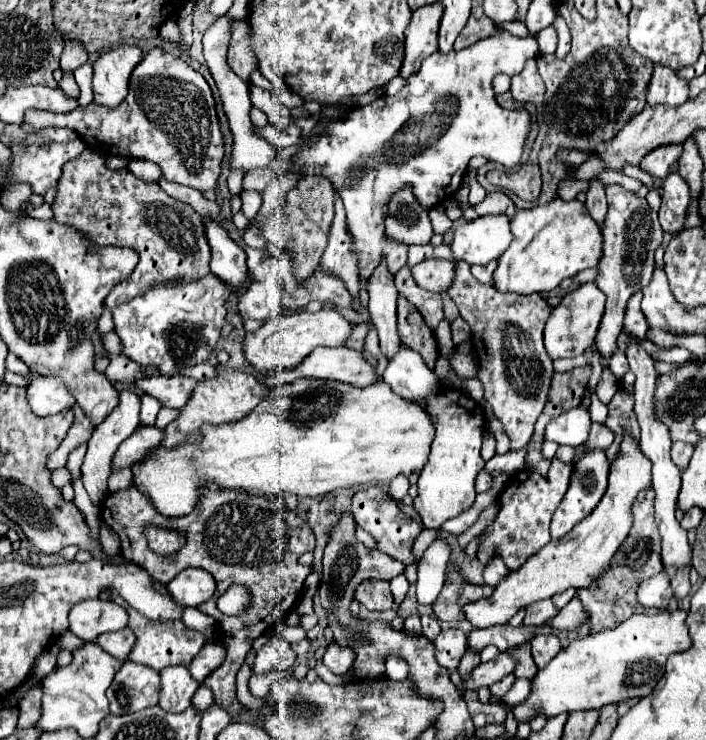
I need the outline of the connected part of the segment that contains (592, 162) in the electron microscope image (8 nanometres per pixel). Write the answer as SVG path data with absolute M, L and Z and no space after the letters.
M592 156L575 171L571 179L589 181L602 171L604 171L603 162L597 156Z

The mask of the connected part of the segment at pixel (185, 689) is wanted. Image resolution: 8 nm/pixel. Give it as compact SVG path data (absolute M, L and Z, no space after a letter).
M171 666L159 672L161 690L159 706L165 712L183 712L191 706L191 698L199 688L199 682L191 678L187 666Z

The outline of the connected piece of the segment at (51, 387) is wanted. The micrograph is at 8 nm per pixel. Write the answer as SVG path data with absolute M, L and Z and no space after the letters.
M37 376L27 386L27 402L37 416L51 416L69 408L75 398L69 394L61 378Z

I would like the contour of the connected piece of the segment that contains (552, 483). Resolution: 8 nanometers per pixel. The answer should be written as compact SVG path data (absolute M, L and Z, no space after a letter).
M556 458L551 461L547 476L541 476L533 470L519 470L511 476L509 484L499 496L499 514L495 522L487 528L489 536L483 538L481 548L477 552L477 558L481 560L481 564L487 564L497 550L505 566L509 570L517 570L519 566L525 564L529 556L539 552L551 540L551 534L549 534L551 516L565 496L574 464L574 462L561 462Z

